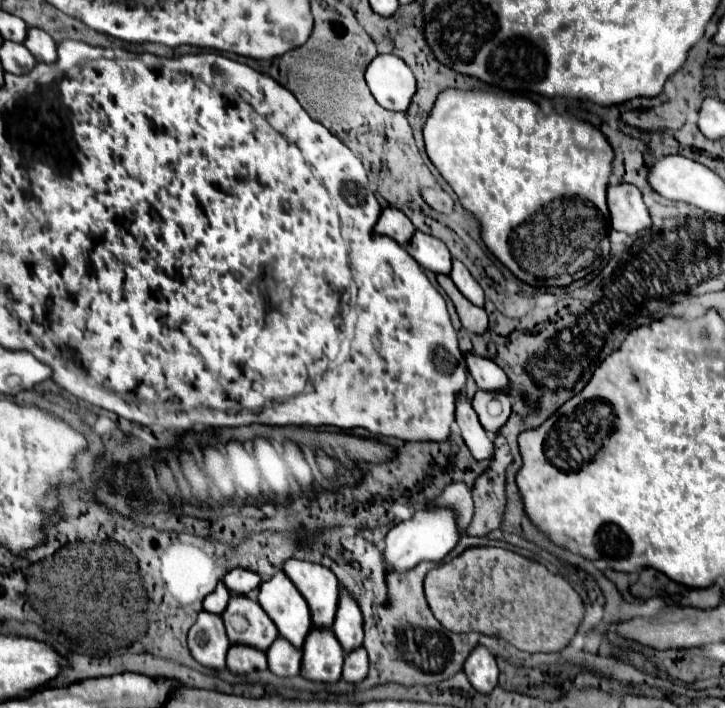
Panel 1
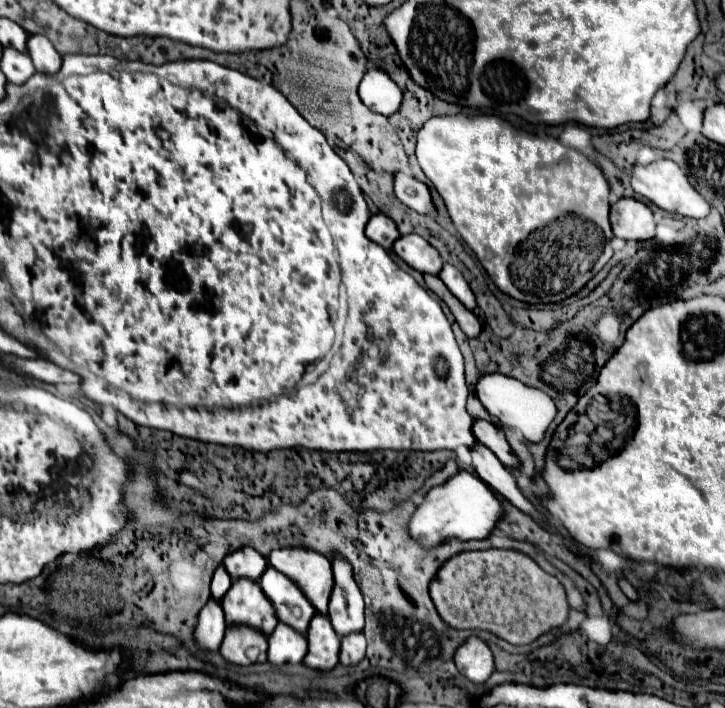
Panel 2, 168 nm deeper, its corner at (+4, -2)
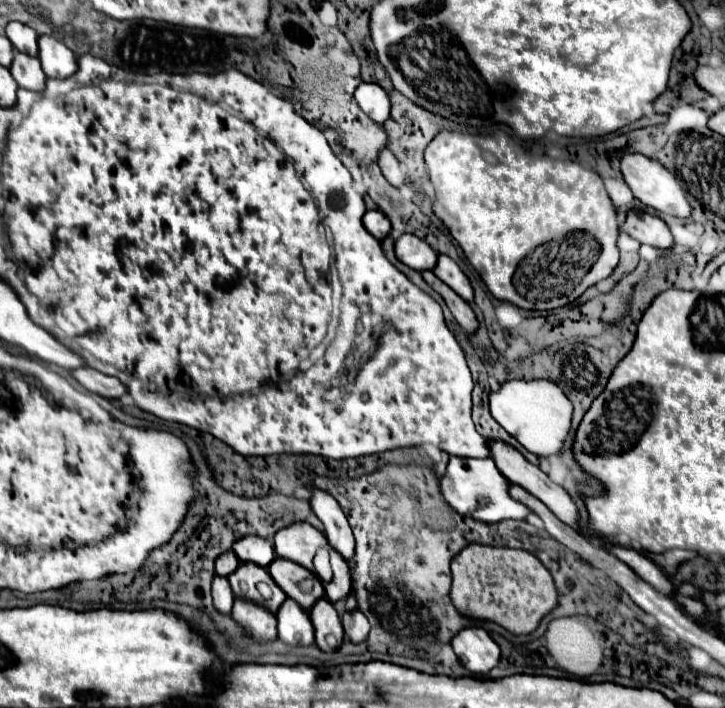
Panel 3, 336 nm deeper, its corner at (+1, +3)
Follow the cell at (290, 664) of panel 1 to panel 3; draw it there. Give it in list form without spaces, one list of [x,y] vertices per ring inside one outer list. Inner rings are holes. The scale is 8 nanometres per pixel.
[[[286,599],[278,609],[278,639],[292,647],[314,645],[314,627],[308,611],[300,609],[292,599]]]

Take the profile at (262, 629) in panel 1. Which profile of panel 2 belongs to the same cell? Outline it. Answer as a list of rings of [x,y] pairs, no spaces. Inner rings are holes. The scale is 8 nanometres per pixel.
[[[237,578],[221,600],[227,624],[249,624],[259,628],[263,634],[275,630],[279,618],[271,600],[263,594],[259,582]]]

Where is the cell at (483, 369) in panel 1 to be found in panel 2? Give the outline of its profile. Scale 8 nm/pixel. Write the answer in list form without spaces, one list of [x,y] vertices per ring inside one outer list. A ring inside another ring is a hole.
[[[487,374],[487,376],[479,378],[477,396],[491,416],[495,416],[503,426],[519,430],[523,434],[523,438],[531,444],[537,444],[543,440],[549,424],[557,416],[555,402],[543,390],[525,386],[523,382],[519,382],[515,378],[507,378],[503,374]]]

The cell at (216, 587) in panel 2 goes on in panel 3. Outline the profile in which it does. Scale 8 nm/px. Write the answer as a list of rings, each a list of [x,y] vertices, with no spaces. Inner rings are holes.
[[[226,551],[226,553],[222,553],[222,557],[216,559],[216,573],[220,577],[228,577],[238,565],[240,565],[240,561],[234,555],[234,551]]]

